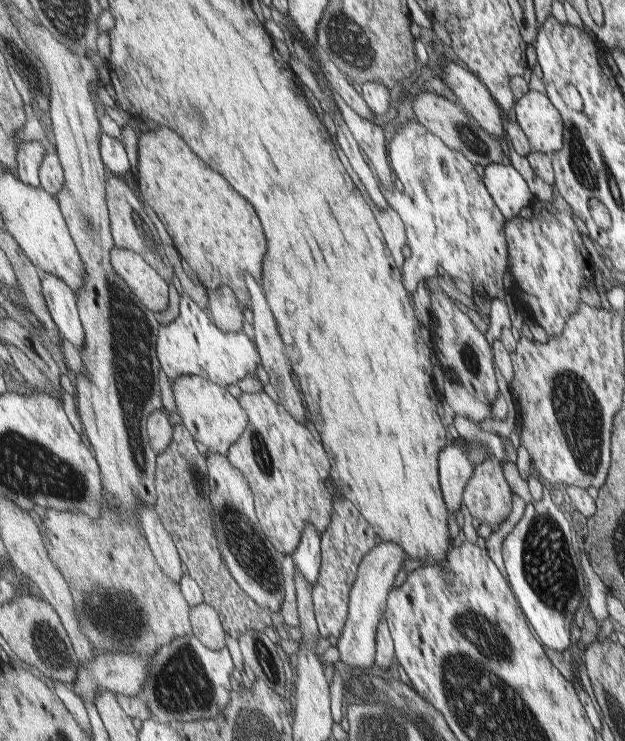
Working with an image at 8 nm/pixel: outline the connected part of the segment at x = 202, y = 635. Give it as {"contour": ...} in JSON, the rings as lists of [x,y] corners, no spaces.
{"contour":[[[209,604],[193,606],[191,611],[193,635],[202,641],[202,644],[217,652],[226,648],[225,628],[219,617],[219,612]]]}

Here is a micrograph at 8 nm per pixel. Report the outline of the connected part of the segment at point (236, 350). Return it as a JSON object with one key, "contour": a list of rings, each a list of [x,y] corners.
{"contour":[[[184,293],[180,296],[178,317],[160,328],[158,360],[171,384],[184,375],[200,375],[223,387],[237,384],[247,374],[256,377],[257,366],[263,364],[254,341],[242,332],[220,330],[207,310],[203,310],[191,296]]]}

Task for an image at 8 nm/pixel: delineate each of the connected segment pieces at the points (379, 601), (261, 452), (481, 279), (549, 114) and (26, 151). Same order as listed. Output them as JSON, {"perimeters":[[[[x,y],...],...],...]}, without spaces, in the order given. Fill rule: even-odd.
{"perimeters":[[[[382,542],[373,546],[359,562],[355,582],[349,590],[347,602],[347,624],[338,638],[340,660],[354,668],[370,668],[375,662],[374,635],[386,608],[386,598],[393,587],[395,576],[401,570],[402,562],[407,559],[399,544]]],[[[243,392],[239,400],[248,412],[249,424],[239,442],[231,447],[228,458],[235,468],[247,472],[247,480],[251,480],[259,522],[267,538],[273,542],[279,553],[293,555],[299,550],[305,528],[309,524],[313,524],[323,535],[331,523],[335,499],[327,488],[332,472],[329,454],[324,444],[321,444],[322,440],[317,440],[317,436],[303,422],[296,420],[281,402],[275,402],[267,392]]],[[[409,120],[406,124],[401,125],[396,129],[395,134],[391,136],[391,140],[387,142],[387,159],[391,165],[392,175],[395,178],[398,178],[401,186],[403,186],[403,192],[400,193],[396,188],[387,191],[383,186],[379,185],[379,192],[383,196],[386,206],[389,206],[396,214],[399,216],[402,221],[404,230],[405,230],[405,245],[409,248],[409,254],[405,256],[403,260],[403,285],[407,292],[413,292],[416,290],[417,284],[423,282],[426,279],[435,280],[436,278],[436,267],[441,266],[445,270],[445,274],[451,279],[460,279],[464,283],[470,285],[473,291],[478,292],[484,298],[491,300],[496,299],[503,301],[505,298],[505,290],[503,290],[503,272],[505,272],[505,244],[508,244],[506,241],[506,221],[505,218],[501,215],[501,212],[497,209],[497,206],[493,203],[490,194],[487,194],[489,190],[485,190],[486,186],[483,186],[481,178],[479,178],[479,184],[477,184],[477,172],[475,168],[471,166],[470,162],[466,160],[466,157],[462,153],[456,152],[454,149],[450,149],[445,142],[441,141],[441,138],[435,137],[433,133],[430,133],[429,130],[425,129],[421,124],[418,124],[415,120]]],[[[528,90],[514,105],[515,122],[529,147],[541,154],[555,154],[563,146],[561,114],[544,93]]],[[[22,142],[18,151],[18,178],[27,185],[40,187],[40,165],[46,156],[41,142]]]]}

